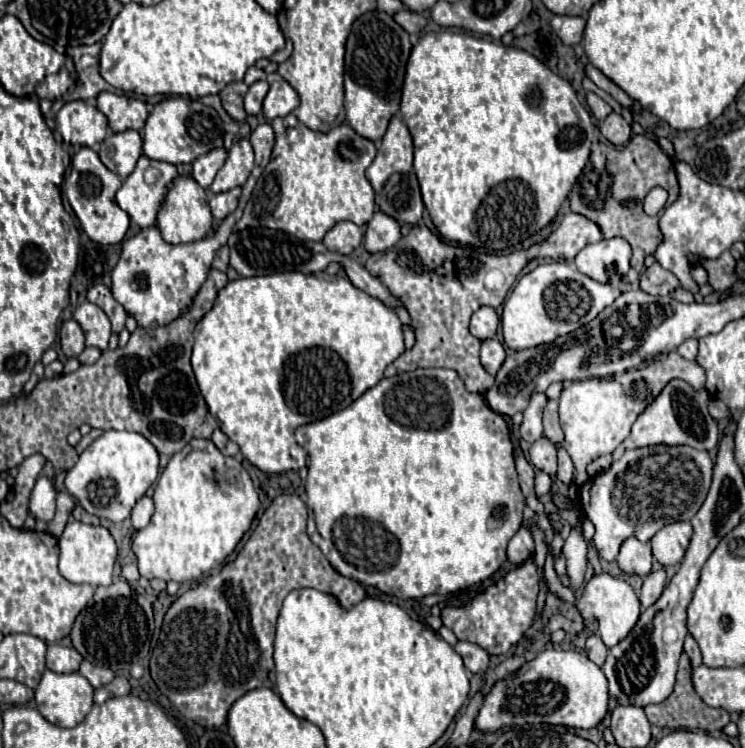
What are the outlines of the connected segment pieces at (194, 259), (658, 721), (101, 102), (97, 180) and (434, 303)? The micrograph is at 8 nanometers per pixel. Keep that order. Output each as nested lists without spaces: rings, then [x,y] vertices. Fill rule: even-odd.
[[[241,196],[239,208],[233,214],[229,214],[215,232],[211,232],[207,238],[199,242],[169,244],[161,238],[157,226],[143,228],[139,234],[123,242],[119,262],[111,274],[111,282],[113,282],[111,292],[113,298],[125,308],[125,312],[137,320],[139,328],[149,330],[149,328],[167,326],[173,320],[181,318],[193,306],[197,292],[207,280],[215,254],[221,246],[227,244],[233,226],[243,214],[247,198],[249,196]]]
[[[683,654],[681,656],[681,662],[679,662],[679,672],[677,672],[677,682],[675,682],[675,692],[661,704],[655,704],[655,706],[647,706],[645,708],[645,714],[649,718],[651,724],[655,726],[661,726],[661,728],[671,728],[671,730],[679,730],[679,728],[701,728],[705,732],[721,732],[723,726],[729,722],[729,714],[723,710],[723,708],[711,708],[707,706],[699,696],[697,692],[693,690],[693,684],[691,684],[691,664],[689,664],[689,658]]]
[[[101,92],[97,96],[97,108],[107,116],[109,128],[113,132],[141,130],[147,122],[147,106],[137,98],[117,96],[111,92]]]
[[[81,148],[79,154],[73,156],[71,172],[65,180],[65,194],[75,216],[79,218],[81,228],[97,244],[119,244],[129,230],[129,214],[123,212],[115,202],[119,188],[121,178],[103,166],[99,154],[93,148]]]
[[[567,212],[555,232],[551,232],[543,242],[507,256],[493,256],[459,244],[449,244],[423,224],[413,226],[411,232],[403,236],[391,250],[383,254],[371,254],[365,264],[371,276],[377,276],[397,298],[401,298],[411,314],[417,338],[415,346],[385,370],[385,378],[417,368],[451,368],[459,374],[469,392],[485,394],[493,386],[493,376],[483,370],[479,360],[481,342],[469,332],[469,320],[473,312],[477,312],[481,306],[499,308],[517,276],[531,260],[573,260],[579,250],[591,242],[599,242],[601,238],[603,234],[599,232],[599,226],[581,214]]]

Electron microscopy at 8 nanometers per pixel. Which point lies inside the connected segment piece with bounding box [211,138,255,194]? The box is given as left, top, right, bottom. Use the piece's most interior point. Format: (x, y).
(240, 161)

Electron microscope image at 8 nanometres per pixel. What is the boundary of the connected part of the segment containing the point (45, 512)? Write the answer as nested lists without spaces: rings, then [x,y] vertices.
[[[45,474],[39,476],[29,498],[29,514],[35,520],[49,522],[55,514],[55,498],[57,498],[57,490],[53,486],[53,480],[47,478]]]

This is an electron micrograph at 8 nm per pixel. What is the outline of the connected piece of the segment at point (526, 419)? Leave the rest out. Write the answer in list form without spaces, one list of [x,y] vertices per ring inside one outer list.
[[[535,392],[531,396],[531,402],[529,402],[527,410],[523,412],[523,422],[521,422],[521,438],[523,440],[535,442],[543,434],[541,416],[543,416],[543,408],[545,408],[547,400],[549,398],[543,392]]]

